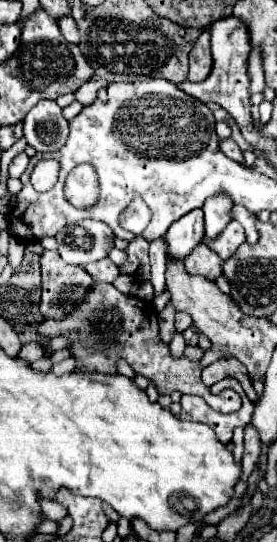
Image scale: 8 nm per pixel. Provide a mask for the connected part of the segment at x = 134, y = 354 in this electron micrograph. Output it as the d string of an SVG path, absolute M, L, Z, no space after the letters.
M94 280L94 290L90 290L88 298L62 320L44 320L38 326L38 332L44 336L66 336L72 340L70 350L80 360L78 370L82 372L110 372L116 374L116 358L122 356L136 374L146 376L158 386L160 394L172 394L174 390L182 394L196 394L204 398L218 412L236 412L240 408L240 398L230 388L220 394L212 394L210 388L200 380L202 364L200 360L190 360L186 356L174 358L170 346L160 340L158 312L146 300L136 296L120 294L112 284Z

